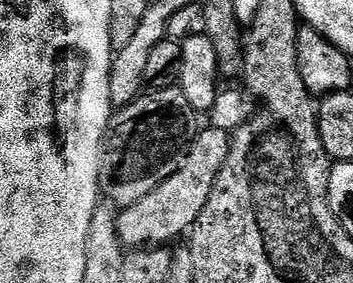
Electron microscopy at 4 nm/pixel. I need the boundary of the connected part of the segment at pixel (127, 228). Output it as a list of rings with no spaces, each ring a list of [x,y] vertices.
[[[205,126],[198,131],[197,139],[189,147],[185,160],[151,194],[143,194],[133,204],[126,204],[120,211],[117,220],[117,236],[122,245],[129,250],[141,250],[146,246],[163,246],[175,236],[181,236],[190,231],[197,216],[207,206],[207,198],[215,186],[215,178],[225,165],[229,156],[231,136],[226,129]]]

